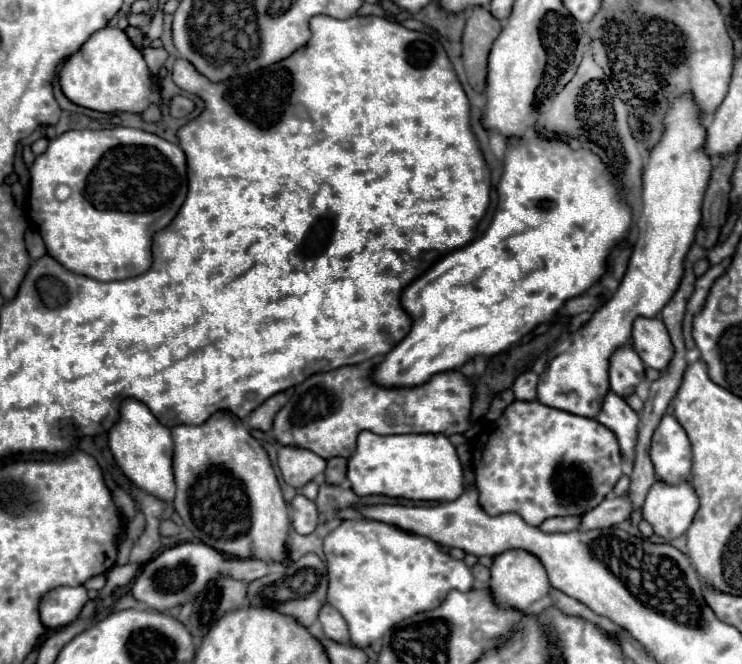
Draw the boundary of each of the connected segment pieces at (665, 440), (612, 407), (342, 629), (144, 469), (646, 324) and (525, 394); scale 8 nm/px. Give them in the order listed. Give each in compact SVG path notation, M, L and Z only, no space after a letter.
M665 414L657 426L651 444L651 460L659 480L679 484L679 480L691 478L691 444L675 416Z
M609 392L597 420L617 436L623 460L633 464L639 414L633 412L621 396L617 396L615 392Z
M325 604L319 612L319 622L323 626L325 638L329 638L333 642L339 642L339 644L349 644L347 622L343 620L343 616L339 612L335 612L335 608Z
M123 398L119 408L119 420L109 430L109 448L125 472L125 476L143 492L153 494L165 502L171 502L175 496L175 482L171 472L171 452L173 452L173 440L169 428L165 428L151 410L135 400L135 398Z
M637 318L633 324L633 348L645 366L665 372L675 354L669 332L661 318Z
M533 370L523 372L515 384L513 384L513 394L517 400L535 400L537 398L537 374Z

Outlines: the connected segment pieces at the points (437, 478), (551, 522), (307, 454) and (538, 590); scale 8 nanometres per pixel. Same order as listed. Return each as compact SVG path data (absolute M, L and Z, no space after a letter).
M361 432L357 450L349 458L347 478L357 496L385 494L407 500L455 500L465 492L463 468L455 446L443 434L379 436Z
M565 516L565 518L549 518L539 528L543 532L571 532L581 526L581 516Z
M299 446L279 448L279 468L287 484L293 488L303 488L309 480L317 478L325 470L325 458Z
M507 550L499 556L495 556L495 562L491 566L491 580L489 580L489 588L495 596L495 602L499 606L505 608L517 608L517 610L527 610L533 602L537 602L539 598L543 598L545 594L549 594L551 584L547 580L547 572L541 564L541 560L527 552L527 550Z

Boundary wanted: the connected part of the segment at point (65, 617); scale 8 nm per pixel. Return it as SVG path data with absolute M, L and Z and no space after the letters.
M59 586L41 600L41 622L49 630L71 624L87 602L85 586Z

